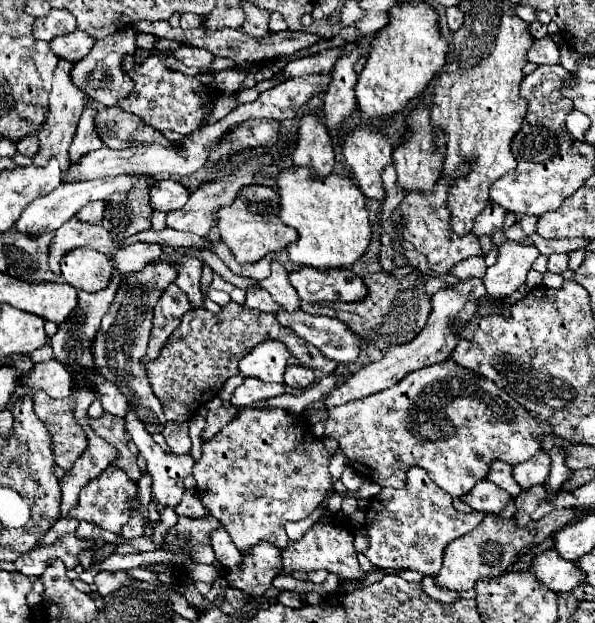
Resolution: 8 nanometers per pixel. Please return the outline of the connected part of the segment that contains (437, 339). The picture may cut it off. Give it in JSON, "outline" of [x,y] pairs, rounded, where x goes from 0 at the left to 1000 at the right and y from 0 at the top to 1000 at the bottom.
{"outline":[[[803,446],[776,449],[763,462],[750,462],[743,469],[733,469],[726,475],[726,501],[723,501],[723,510],[719,510],[713,530],[696,546],[689,546],[682,552],[655,555],[652,562],[645,562],[642,578],[615,584],[598,600],[592,600],[575,620],[568,620],[555,632],[548,632],[545,655],[555,658],[555,655],[575,652],[575,648],[582,648],[588,642],[605,642],[605,639],[615,639],[622,632],[642,629],[649,623],[659,623],[666,613],[672,613],[682,600],[689,600],[696,594],[706,594],[706,591],[716,591],[716,587],[753,578],[756,565],[763,562],[763,552],[770,549],[770,539],[760,536],[763,520],[790,514],[790,507],[797,507],[797,501],[803,494],[803,482],[810,475],[813,475],[813,453],[803,449]]]}

